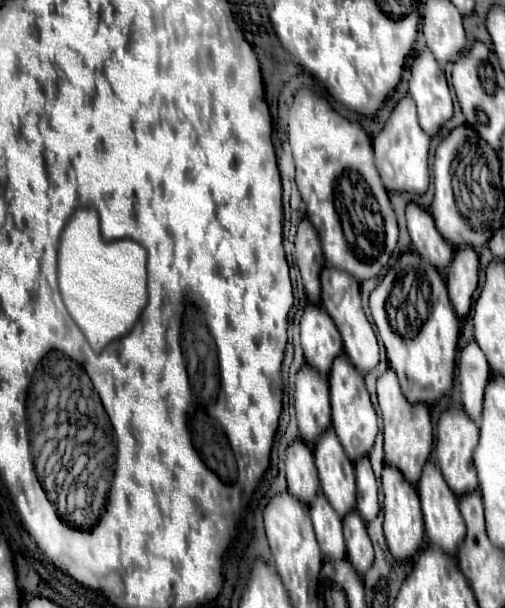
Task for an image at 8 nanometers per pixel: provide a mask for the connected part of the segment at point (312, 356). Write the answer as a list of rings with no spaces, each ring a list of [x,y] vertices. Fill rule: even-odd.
[[[308,302],[300,320],[300,338],[306,362],[320,374],[328,374],[332,360],[342,354],[342,336],[322,306]]]

